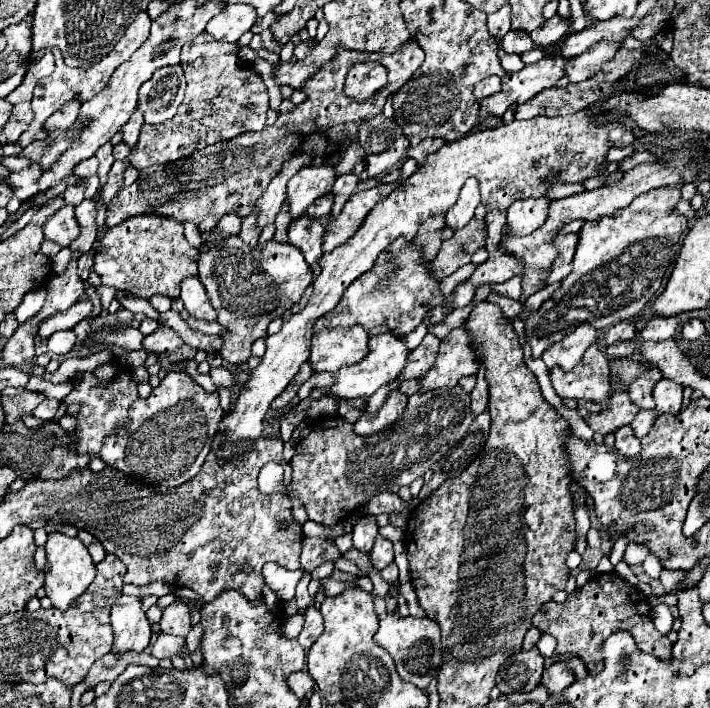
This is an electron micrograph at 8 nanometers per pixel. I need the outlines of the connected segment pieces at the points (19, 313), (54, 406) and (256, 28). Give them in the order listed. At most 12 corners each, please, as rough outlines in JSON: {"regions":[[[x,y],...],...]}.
{"regions":[[[45,289],[29,291],[21,307],[17,321],[27,321],[39,313],[45,303]],[[45,397],[32,412],[43,421],[54,419],[61,401]],[[273,11],[269,15],[257,19],[257,23],[251,27],[253,33],[263,33],[269,29],[277,15]]]}

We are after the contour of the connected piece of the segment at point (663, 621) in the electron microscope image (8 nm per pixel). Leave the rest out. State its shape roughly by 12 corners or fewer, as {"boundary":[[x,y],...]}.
{"boundary":[[666,604],[651,610],[657,631],[666,635],[674,618]]}

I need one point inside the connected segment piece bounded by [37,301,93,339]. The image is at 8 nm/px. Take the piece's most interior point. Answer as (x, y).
(64, 319)

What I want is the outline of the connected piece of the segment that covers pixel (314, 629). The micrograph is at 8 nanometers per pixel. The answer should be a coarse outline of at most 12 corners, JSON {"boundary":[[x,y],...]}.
{"boundary":[[311,599],[299,643],[309,649],[323,633],[324,620]]}

